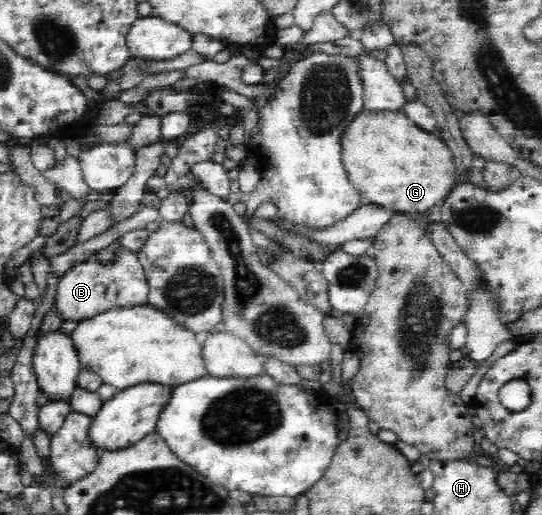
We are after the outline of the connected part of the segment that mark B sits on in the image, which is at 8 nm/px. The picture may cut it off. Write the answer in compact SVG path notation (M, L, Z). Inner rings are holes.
M124 248L119 249L108 263L92 256L67 270L60 282L55 304L66 315L66 320L83 321L111 308L146 303L147 292L146 275L136 253Z

